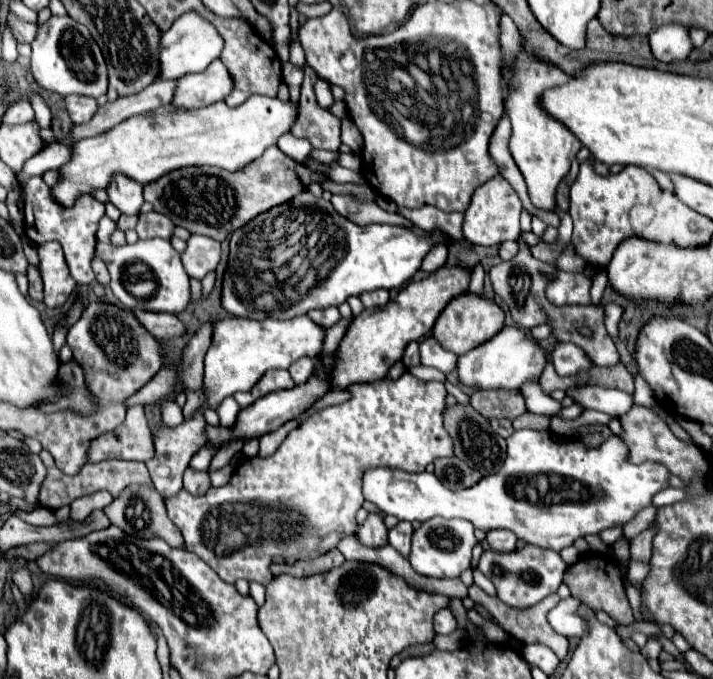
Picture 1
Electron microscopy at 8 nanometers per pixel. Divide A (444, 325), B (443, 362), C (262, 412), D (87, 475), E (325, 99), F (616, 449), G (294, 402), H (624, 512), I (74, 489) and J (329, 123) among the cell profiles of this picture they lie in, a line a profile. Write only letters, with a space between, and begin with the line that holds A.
A
B
C G
D I
E
F H
J

